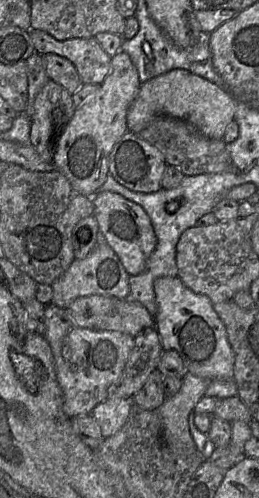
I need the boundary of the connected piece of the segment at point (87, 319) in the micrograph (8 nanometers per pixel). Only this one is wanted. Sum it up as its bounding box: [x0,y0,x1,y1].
[66,296,155,338]

